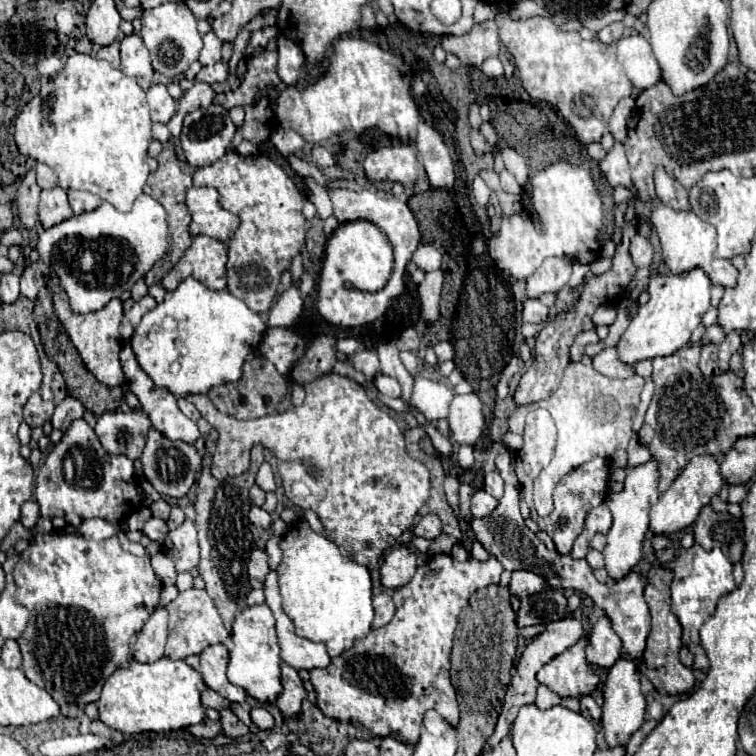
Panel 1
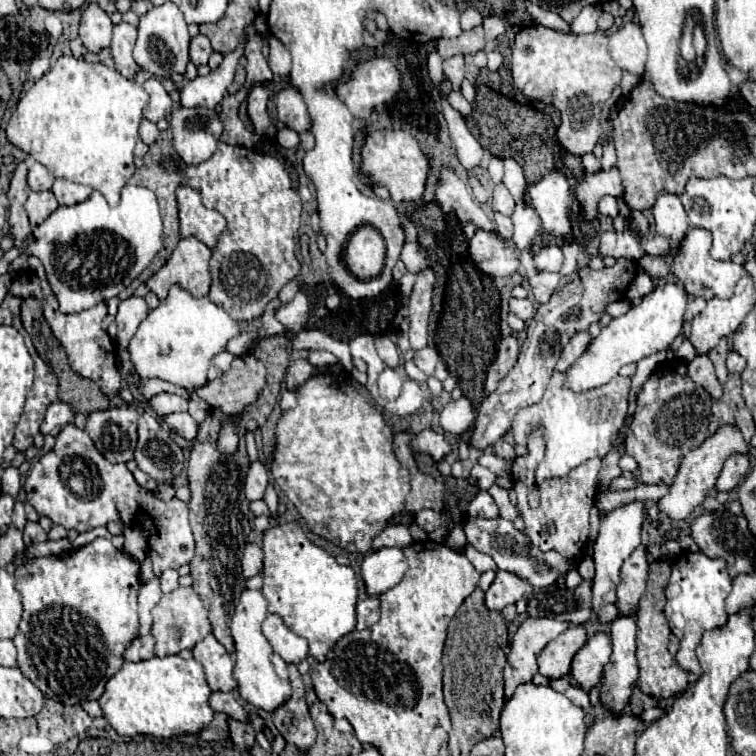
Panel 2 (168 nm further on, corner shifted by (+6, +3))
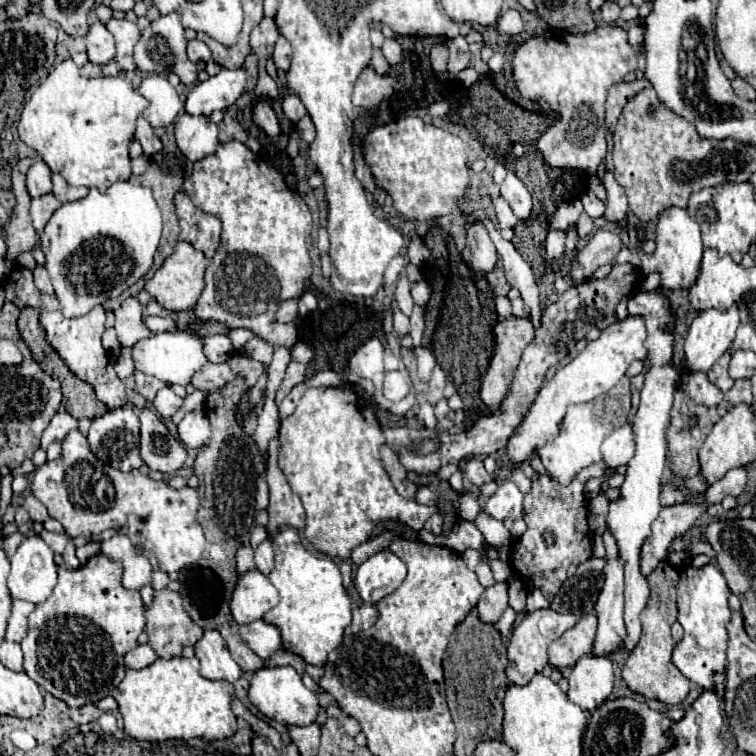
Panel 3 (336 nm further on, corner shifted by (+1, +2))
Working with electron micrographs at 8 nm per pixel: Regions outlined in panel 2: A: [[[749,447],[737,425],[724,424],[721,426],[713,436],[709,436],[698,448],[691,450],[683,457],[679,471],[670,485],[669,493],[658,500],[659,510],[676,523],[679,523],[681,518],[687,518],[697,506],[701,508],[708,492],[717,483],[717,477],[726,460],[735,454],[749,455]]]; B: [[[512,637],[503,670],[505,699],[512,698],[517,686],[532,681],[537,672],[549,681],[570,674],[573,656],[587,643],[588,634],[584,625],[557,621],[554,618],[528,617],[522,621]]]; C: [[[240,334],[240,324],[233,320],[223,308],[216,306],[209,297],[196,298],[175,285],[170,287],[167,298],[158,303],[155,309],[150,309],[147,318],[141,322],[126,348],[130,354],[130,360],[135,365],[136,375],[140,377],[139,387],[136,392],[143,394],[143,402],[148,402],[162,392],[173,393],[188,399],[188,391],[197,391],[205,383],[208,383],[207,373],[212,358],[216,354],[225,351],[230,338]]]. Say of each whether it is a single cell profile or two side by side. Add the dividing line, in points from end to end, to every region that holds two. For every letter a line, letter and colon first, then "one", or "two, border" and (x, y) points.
A: one
B: two, border (570, 624), (535, 657), (537, 671)
C: two, border (140, 378), (158, 377), (183, 387), (187, 391)

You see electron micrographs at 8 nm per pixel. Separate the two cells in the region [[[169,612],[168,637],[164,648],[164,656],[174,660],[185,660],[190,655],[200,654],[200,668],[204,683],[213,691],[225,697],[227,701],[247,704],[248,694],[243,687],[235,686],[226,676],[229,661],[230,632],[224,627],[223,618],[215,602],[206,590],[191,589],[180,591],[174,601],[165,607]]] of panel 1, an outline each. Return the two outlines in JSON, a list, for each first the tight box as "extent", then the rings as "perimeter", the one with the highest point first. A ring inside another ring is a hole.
[{"extent":[164,589,230,660],"perimeter":[[[191,589],[180,591],[174,601],[165,607],[169,612],[168,637],[164,648],[164,656],[174,660],[185,660],[190,655],[198,655],[211,645],[230,646],[230,632],[224,627],[223,618],[215,602],[206,590]]]},{"extent":[200,644,248,704],"perimeter":[[[218,644],[207,647],[200,654],[200,668],[204,683],[213,691],[225,697],[227,701],[247,704],[248,694],[243,687],[235,686],[226,676],[229,661],[229,647]]]}]

